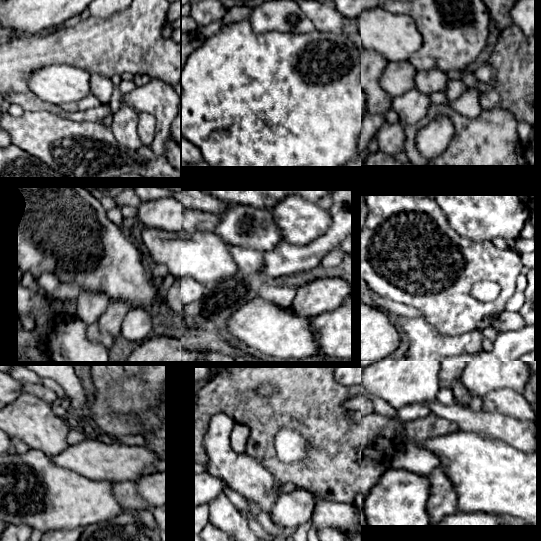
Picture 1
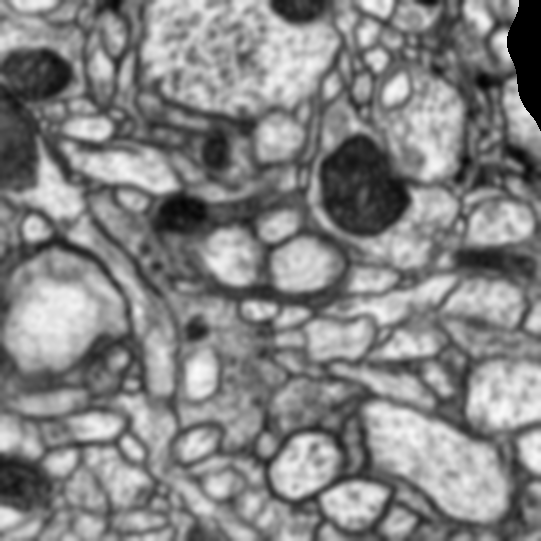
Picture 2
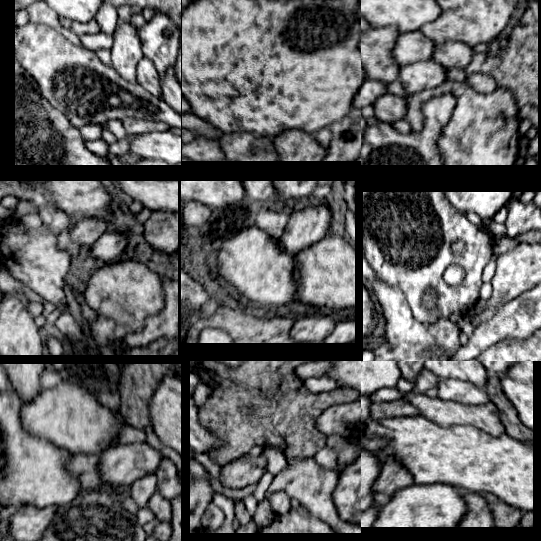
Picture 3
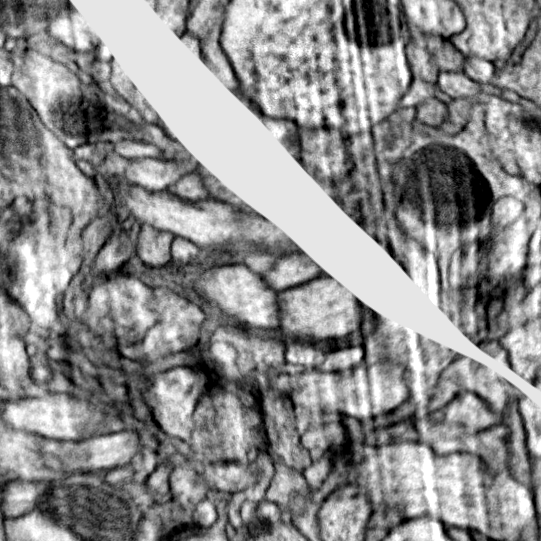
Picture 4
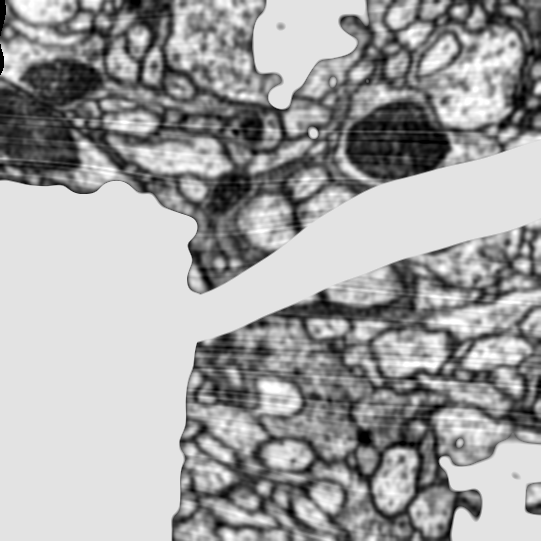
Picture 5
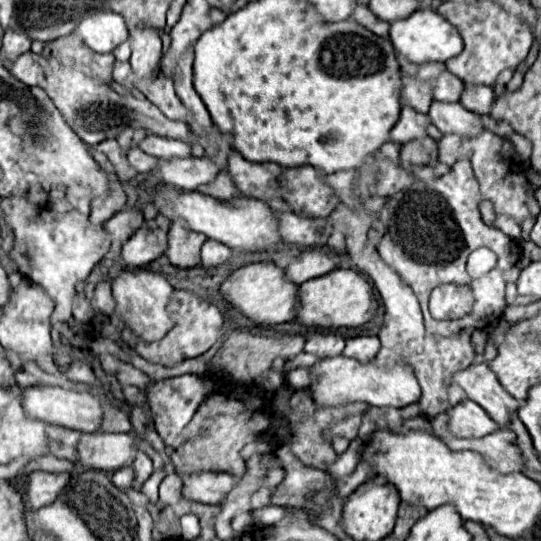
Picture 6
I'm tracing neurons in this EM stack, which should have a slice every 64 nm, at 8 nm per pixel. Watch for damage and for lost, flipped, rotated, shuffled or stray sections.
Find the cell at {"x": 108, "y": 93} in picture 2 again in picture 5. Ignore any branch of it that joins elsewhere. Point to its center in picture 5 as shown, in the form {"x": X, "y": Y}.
{"x": 119, "y": 65}

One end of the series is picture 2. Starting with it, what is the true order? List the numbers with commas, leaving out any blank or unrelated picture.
2, 5, 1, 3, 4, 6

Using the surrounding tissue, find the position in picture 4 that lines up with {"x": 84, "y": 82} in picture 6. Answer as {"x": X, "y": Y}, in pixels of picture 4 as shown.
{"x": 62, "y": 83}

